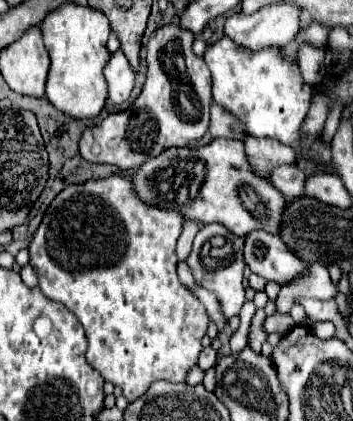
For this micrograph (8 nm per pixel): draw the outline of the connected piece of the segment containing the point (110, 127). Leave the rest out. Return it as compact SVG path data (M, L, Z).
M173 24L157 28L155 34L147 42L147 74L145 86L133 106L123 112L109 112L99 124L85 128L79 140L79 154L89 162L111 164L119 170L133 170L141 162L155 158L163 148L169 146L187 146L193 140L199 140L207 132L209 124L209 106L211 98L211 74L201 56L195 56L193 50L193 32L181 30Z

